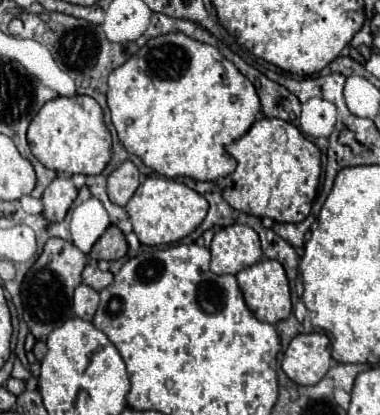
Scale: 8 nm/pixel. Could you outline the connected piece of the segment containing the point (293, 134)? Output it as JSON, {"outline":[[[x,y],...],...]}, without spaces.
{"outline":[[[264,117],[246,135],[230,143],[226,151],[238,161],[232,175],[216,181],[228,205],[236,211],[270,217],[278,223],[300,223],[308,217],[321,180],[322,153],[292,123]]]}

